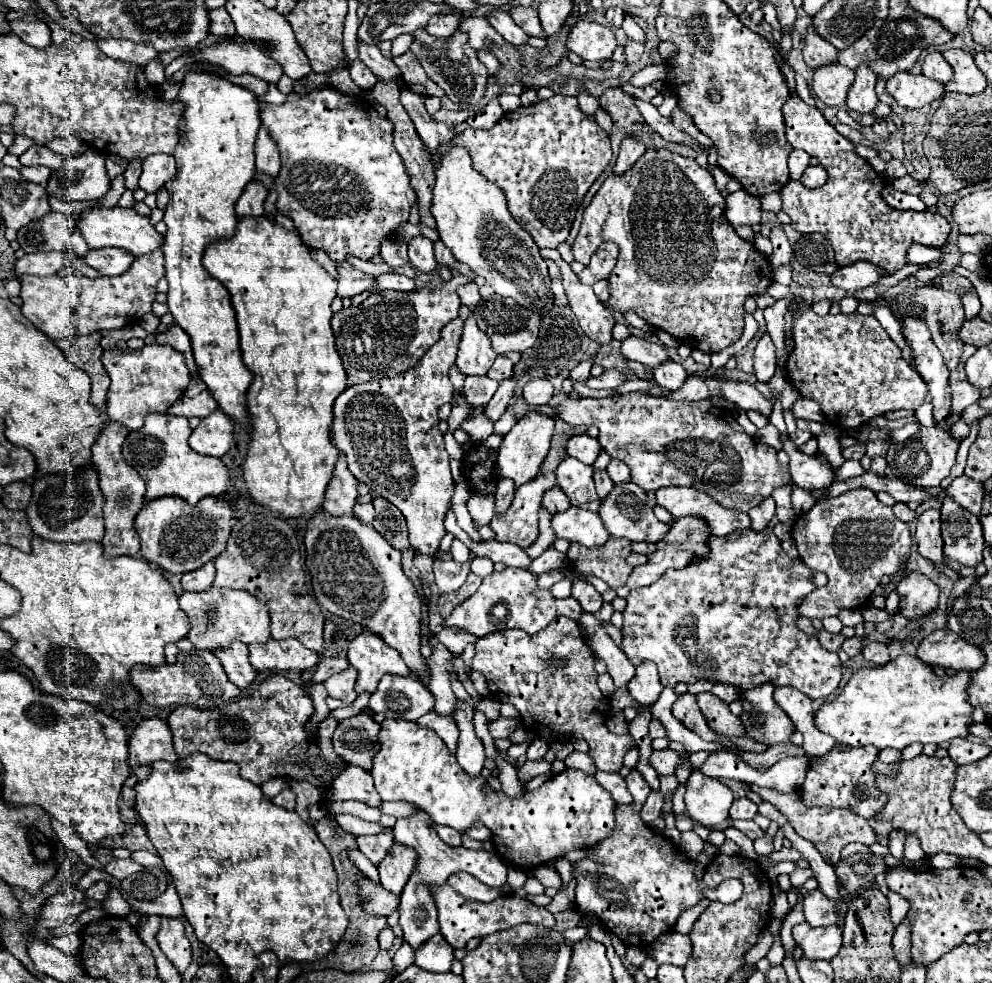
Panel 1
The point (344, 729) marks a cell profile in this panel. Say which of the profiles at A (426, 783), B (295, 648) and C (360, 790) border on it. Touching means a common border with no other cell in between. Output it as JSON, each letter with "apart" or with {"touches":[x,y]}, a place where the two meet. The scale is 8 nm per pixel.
{"A":{"touches":[379,748]},"B":"apart","C":{"touches":[359,767]}}

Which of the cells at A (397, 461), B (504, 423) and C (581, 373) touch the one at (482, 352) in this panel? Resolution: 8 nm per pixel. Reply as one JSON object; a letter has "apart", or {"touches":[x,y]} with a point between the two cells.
{"A":{"touches":[459,340]},"B":"apart","C":"apart"}

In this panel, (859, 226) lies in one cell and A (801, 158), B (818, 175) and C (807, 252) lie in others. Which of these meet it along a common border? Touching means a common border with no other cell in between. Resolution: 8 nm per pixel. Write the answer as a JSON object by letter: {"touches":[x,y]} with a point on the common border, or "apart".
{"A":{"touches":[804,151]},"B":{"touches":[816,187]},"C":{"touches":[827,241]}}

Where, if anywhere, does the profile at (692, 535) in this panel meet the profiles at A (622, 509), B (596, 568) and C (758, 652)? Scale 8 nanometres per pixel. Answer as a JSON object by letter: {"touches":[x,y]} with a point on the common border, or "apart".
{"A":{"touches":[665,534]},"B":{"touches":[628,575]},"C":{"touches":[677,569]}}

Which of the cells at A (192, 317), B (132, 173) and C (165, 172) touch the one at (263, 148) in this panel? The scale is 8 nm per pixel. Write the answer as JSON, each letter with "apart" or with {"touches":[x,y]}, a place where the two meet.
{"A":{"touches":[253,149]},"B":"apart","C":"apart"}

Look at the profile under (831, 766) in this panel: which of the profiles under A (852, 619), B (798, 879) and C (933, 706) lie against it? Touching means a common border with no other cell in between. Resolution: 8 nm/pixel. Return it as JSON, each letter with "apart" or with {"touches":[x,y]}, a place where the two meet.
{"A":"apart","B":"apart","C":{"touches":[858,746]}}

